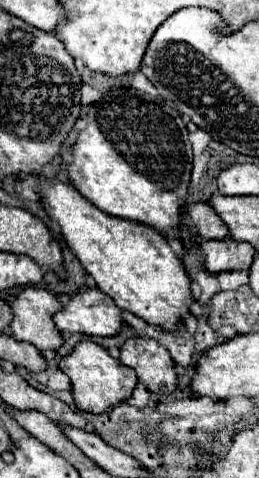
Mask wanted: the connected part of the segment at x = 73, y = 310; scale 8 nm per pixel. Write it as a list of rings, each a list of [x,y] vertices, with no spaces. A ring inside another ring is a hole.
[[[97,288],[73,294],[53,320],[61,332],[81,332],[87,336],[111,336],[121,330],[121,310]]]

